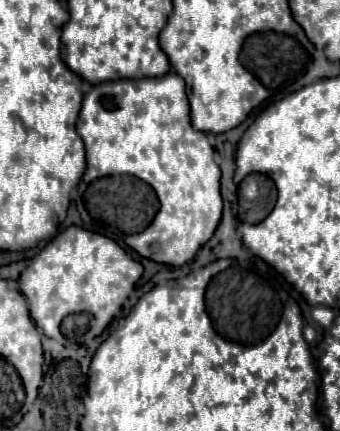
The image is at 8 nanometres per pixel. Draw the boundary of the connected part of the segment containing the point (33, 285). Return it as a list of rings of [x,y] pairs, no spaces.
[[[67,227],[21,273],[19,291],[29,303],[29,313],[37,329],[67,347],[67,343],[89,343],[101,335],[129,297],[141,273],[141,263],[133,261],[109,237],[81,227]]]

